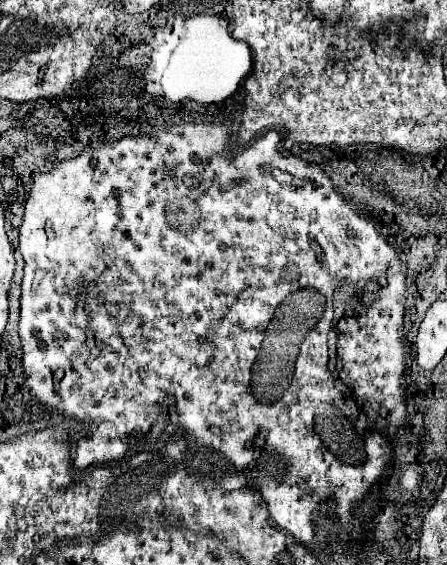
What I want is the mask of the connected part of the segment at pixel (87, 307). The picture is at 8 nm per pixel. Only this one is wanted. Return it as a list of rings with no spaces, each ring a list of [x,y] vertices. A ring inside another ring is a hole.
[[[183,117],[183,121],[179,125],[169,125],[153,135],[123,137],[121,141],[115,141],[115,143],[89,147],[79,157],[61,161],[61,163],[57,163],[57,167],[53,171],[45,173],[45,175],[37,175],[37,181],[33,183],[31,195],[25,203],[25,215],[23,215],[23,225],[21,225],[21,233],[19,233],[19,250],[25,259],[23,283],[21,283],[19,337],[21,337],[21,345],[23,345],[25,381],[31,389],[31,395],[35,399],[39,399],[41,403],[49,405],[51,409],[61,411],[63,415],[67,415],[71,419],[77,417],[81,423],[87,423],[87,425],[91,425],[91,429],[95,429],[95,431],[91,431],[91,437],[79,439],[79,443],[77,443],[77,459],[75,459],[77,469],[85,469],[91,463],[105,463],[105,461],[123,457],[125,449],[127,449],[127,435],[133,429],[149,431],[151,425],[157,421],[161,404],[166,407],[166,399],[175,399],[173,405],[177,405],[177,407],[167,407],[167,411],[177,411],[179,423],[183,423],[187,427],[184,432],[181,431],[181,434],[193,436],[197,442],[202,443],[191,463],[196,471],[200,470],[205,449],[216,450],[218,454],[225,455],[229,461],[233,461],[233,467],[237,467],[237,469],[246,469],[253,461],[260,459],[263,453],[261,449],[267,454],[279,453],[285,459],[289,459],[289,469],[285,471],[285,475],[271,475],[271,473],[259,471],[259,475],[257,475],[259,491],[263,493],[267,507],[271,509],[271,517],[277,521],[277,525],[281,529],[287,529],[299,543],[311,545],[311,541],[315,537],[315,517],[313,515],[317,513],[317,503],[329,501],[331,493],[335,493],[337,495],[335,511],[339,515],[339,525],[341,525],[341,529],[345,529],[349,533],[351,531],[351,507],[355,503],[363,501],[365,493],[381,477],[385,465],[391,459],[391,447],[389,447],[389,439],[385,437],[385,431],[377,431],[361,415],[347,419],[345,399],[343,399],[341,391],[335,387],[337,377],[353,391],[353,399],[365,411],[375,409],[379,415],[387,415],[387,411],[390,411],[388,414],[390,432],[387,432],[389,436],[394,435],[399,427],[409,427],[409,421],[405,419],[407,418],[405,394],[403,399],[403,393],[405,393],[405,387],[403,387],[405,351],[403,351],[403,343],[401,343],[403,311],[405,311],[405,295],[403,295],[405,287],[399,287],[399,278],[405,278],[405,267],[399,263],[400,260],[395,249],[377,233],[373,223],[359,217],[345,203],[345,199],[335,191],[331,179],[319,169],[319,165],[309,165],[309,163],[301,161],[299,157],[283,157],[281,153],[277,153],[279,139],[281,139],[279,133],[269,131],[261,139],[257,139],[255,143],[247,145],[245,149],[233,151],[231,155],[235,155],[235,157],[229,163],[227,127],[223,123],[191,121],[189,117]],[[345,296],[350,296],[349,303],[353,304],[355,311],[366,311],[367,309],[367,313],[357,317],[357,313],[351,313],[351,309],[345,311]],[[360,298],[363,301],[362,305],[356,305]],[[115,299],[117,301],[127,299],[127,303],[121,303],[123,307],[117,313],[116,319],[111,316],[111,303],[117,303]],[[336,313],[343,313],[343,317],[335,325],[335,331],[337,331],[337,377],[327,371],[329,319]],[[259,351],[261,351],[259,375],[255,375],[253,365],[257,361]],[[241,381],[243,381],[243,395],[247,395],[247,399],[217,399],[217,395],[223,389],[227,389],[227,393],[231,393],[231,389],[233,389],[231,385],[241,383]],[[257,438],[260,442],[262,440],[265,446],[257,446]]]

